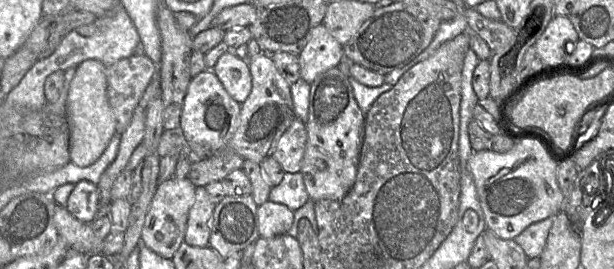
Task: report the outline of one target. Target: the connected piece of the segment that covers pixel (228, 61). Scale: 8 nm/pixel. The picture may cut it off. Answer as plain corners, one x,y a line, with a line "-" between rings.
230,50
219,57
218,61
211,70
217,76
227,93
235,101
241,104
247,99
252,88
251,73
249,70
248,60
239,58
234,53
234,50

